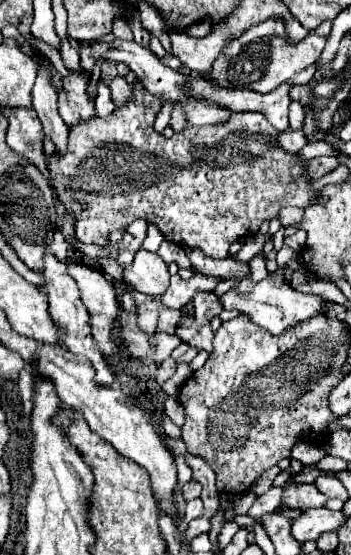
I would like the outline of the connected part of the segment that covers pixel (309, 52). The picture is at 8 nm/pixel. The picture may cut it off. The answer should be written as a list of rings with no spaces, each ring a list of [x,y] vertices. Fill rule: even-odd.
[[[267,18],[265,22],[249,28],[237,40],[229,42],[223,48],[221,56],[215,60],[213,70],[207,76],[225,88],[269,92],[269,90],[275,90],[279,84],[289,82],[295,74],[303,72],[307,66],[315,64],[325,44],[327,44],[327,36],[319,36],[315,32],[307,34],[297,44],[285,42],[285,22],[281,22],[281,18]]]

